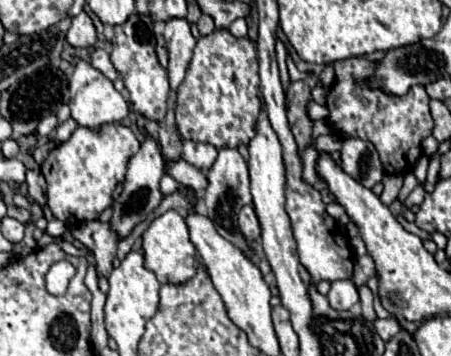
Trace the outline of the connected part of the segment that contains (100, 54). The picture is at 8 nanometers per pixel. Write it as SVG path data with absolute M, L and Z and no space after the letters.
M97 47L95 51L93 51L93 55L91 55L91 65L93 67L97 67L105 77L109 77L111 81L115 81L117 79L117 69L113 67L113 63L111 63L111 59L109 59L109 51L107 49L103 49L103 47Z

